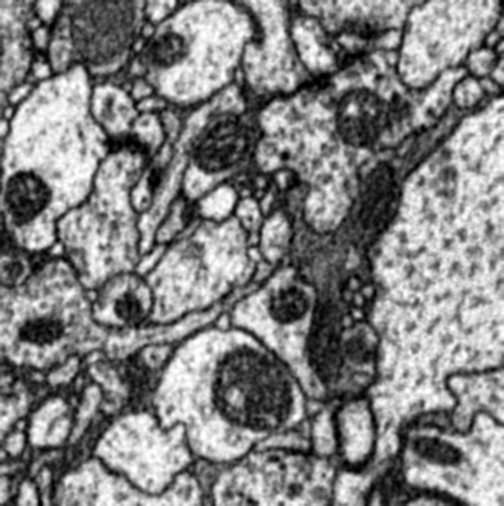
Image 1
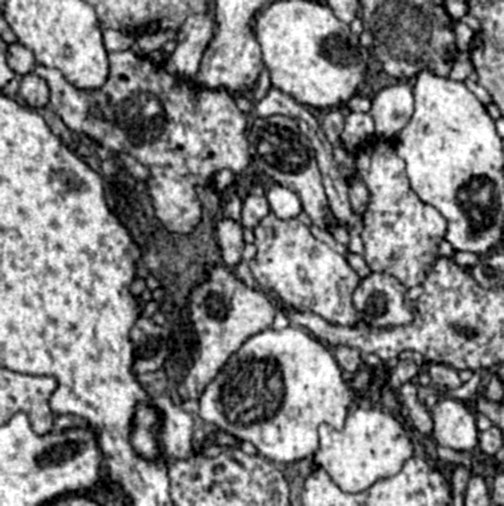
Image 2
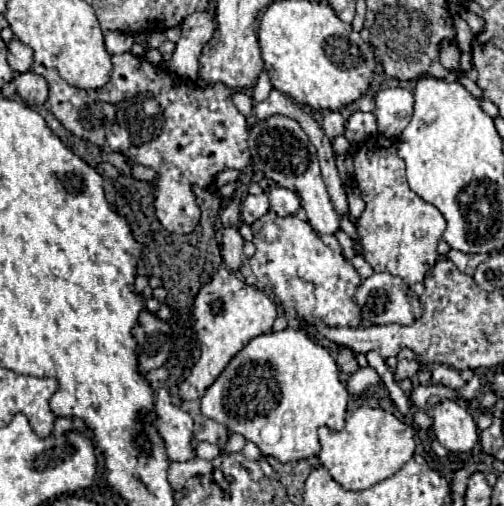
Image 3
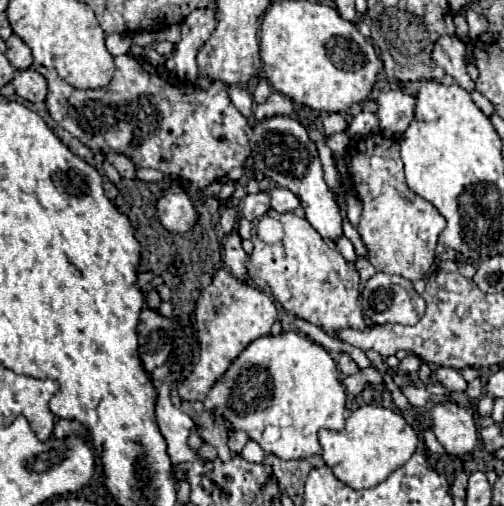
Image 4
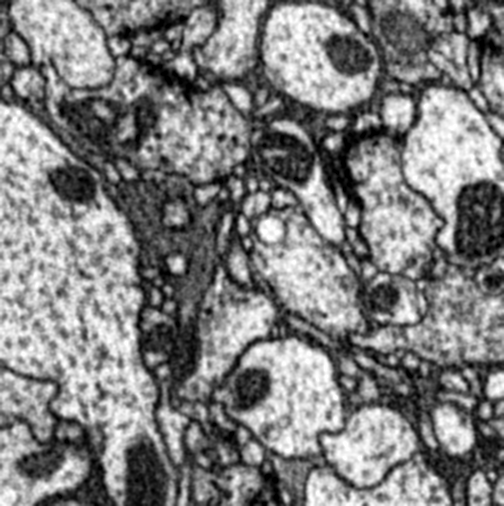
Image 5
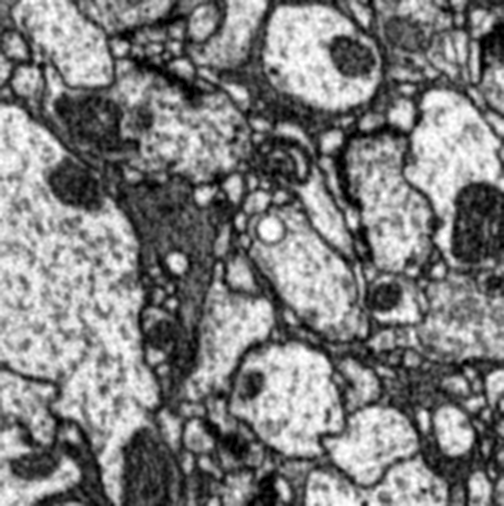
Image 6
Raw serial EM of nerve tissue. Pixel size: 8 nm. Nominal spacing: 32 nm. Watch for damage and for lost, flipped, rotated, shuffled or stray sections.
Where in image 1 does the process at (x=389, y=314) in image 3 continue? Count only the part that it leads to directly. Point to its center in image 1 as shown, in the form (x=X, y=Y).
(x=125, y=301)

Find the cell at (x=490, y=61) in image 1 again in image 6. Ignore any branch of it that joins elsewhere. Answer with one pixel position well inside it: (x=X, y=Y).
(x=15, y=48)

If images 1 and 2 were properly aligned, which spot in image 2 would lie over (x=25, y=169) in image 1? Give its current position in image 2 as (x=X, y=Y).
(x=478, y=169)

